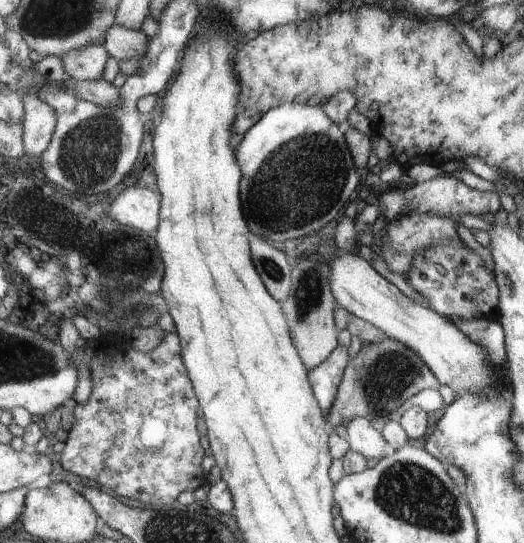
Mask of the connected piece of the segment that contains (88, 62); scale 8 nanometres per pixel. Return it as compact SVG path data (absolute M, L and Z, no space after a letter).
M95 44L57 55L63 62L66 77L83 81L103 79L110 57L105 45Z

